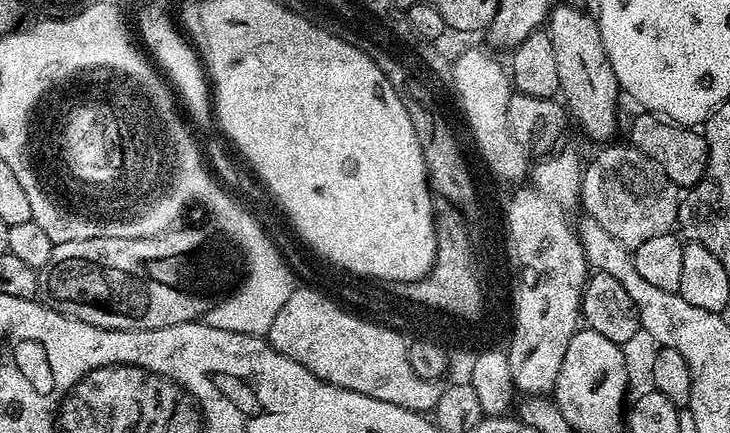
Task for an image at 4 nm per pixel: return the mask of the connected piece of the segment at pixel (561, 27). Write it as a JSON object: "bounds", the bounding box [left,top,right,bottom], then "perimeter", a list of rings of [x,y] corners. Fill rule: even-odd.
{"bounds":[546,2,622,142],"perimeter":[[[560,2],[553,3],[552,10],[548,14],[546,31],[550,38],[550,43],[554,46],[554,59],[556,59],[558,65],[558,82],[560,83],[559,95],[562,97],[563,103],[566,105],[567,111],[574,119],[580,123],[580,128],[589,136],[592,140],[604,140],[600,142],[608,142],[613,139],[612,135],[616,132],[616,111],[620,108],[620,100],[622,101],[622,89],[618,78],[614,74],[614,66],[610,66],[610,58],[606,54],[606,46],[602,42],[602,30],[600,29],[599,19],[595,15],[592,16],[588,12],[582,12],[580,9],[575,8],[572,4],[560,4]]]}

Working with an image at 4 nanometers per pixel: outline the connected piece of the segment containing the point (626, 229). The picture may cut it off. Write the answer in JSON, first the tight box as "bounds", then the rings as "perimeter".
{"bounds":[580,144,682,250],"perimeter":[[[615,144],[601,147],[604,149],[589,164],[587,161],[580,178],[580,204],[598,226],[618,238],[623,248],[634,250],[642,246],[642,242],[672,232],[677,227],[676,215],[682,192],[654,161],[646,158],[646,154],[631,146],[623,148]]]}

